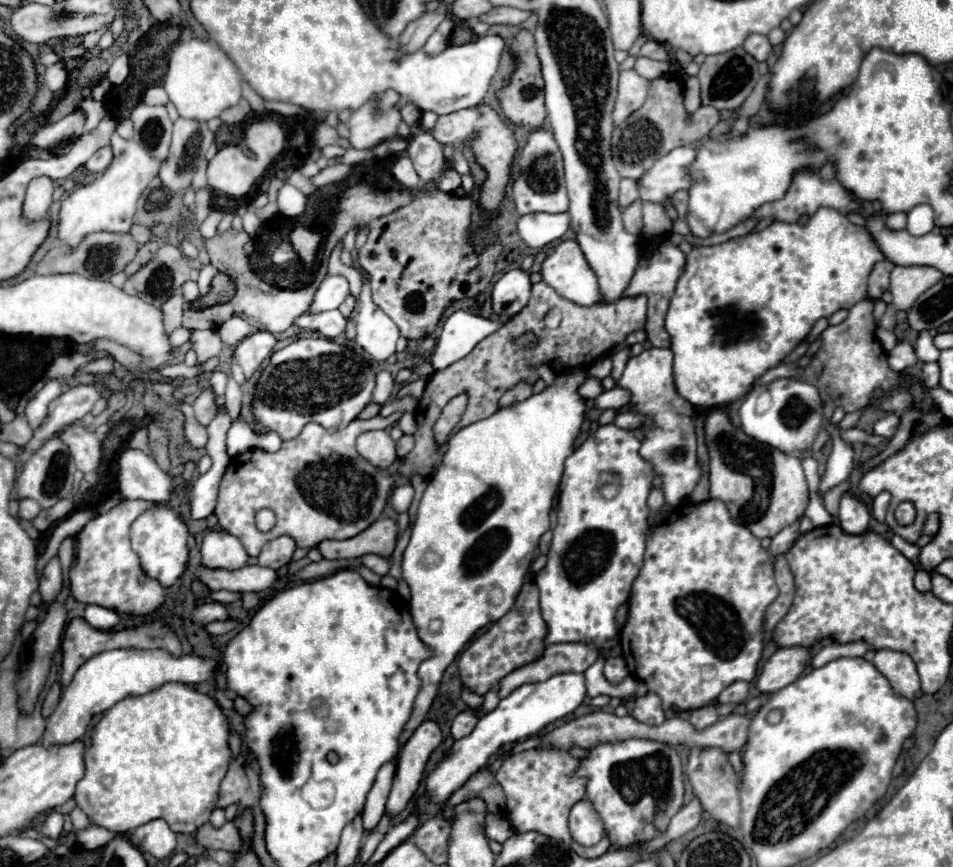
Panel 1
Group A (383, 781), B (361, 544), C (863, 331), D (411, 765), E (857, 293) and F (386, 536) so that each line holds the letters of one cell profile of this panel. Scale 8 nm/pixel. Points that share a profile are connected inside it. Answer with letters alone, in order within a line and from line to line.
A
B F
C
D
E

